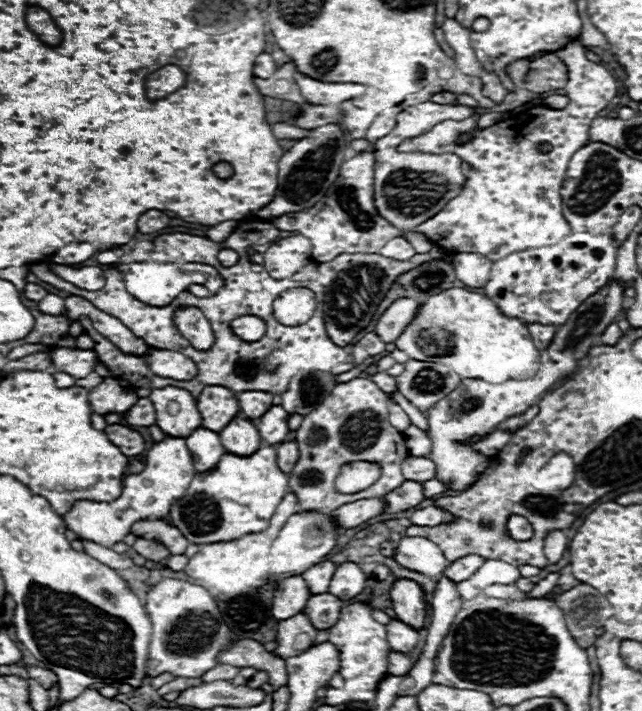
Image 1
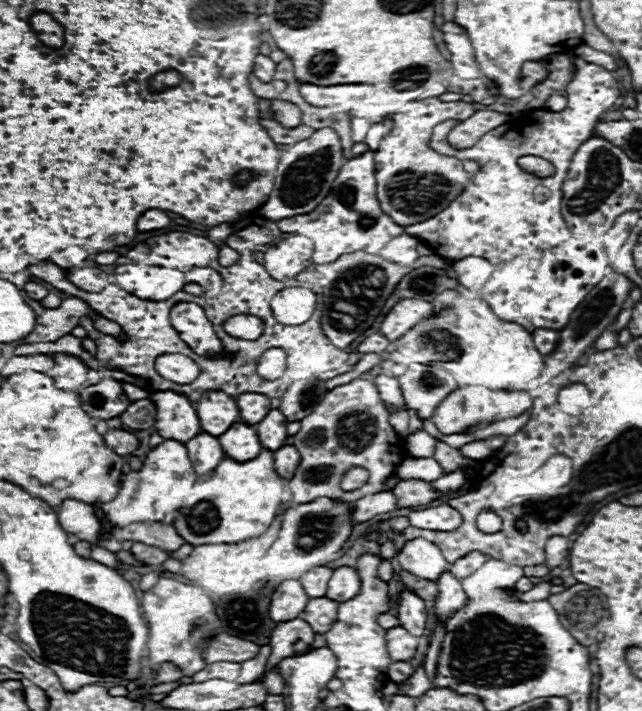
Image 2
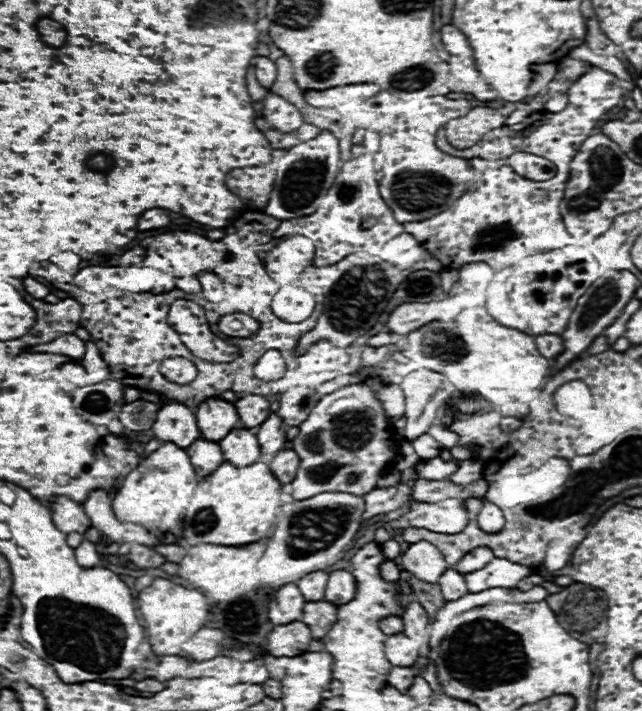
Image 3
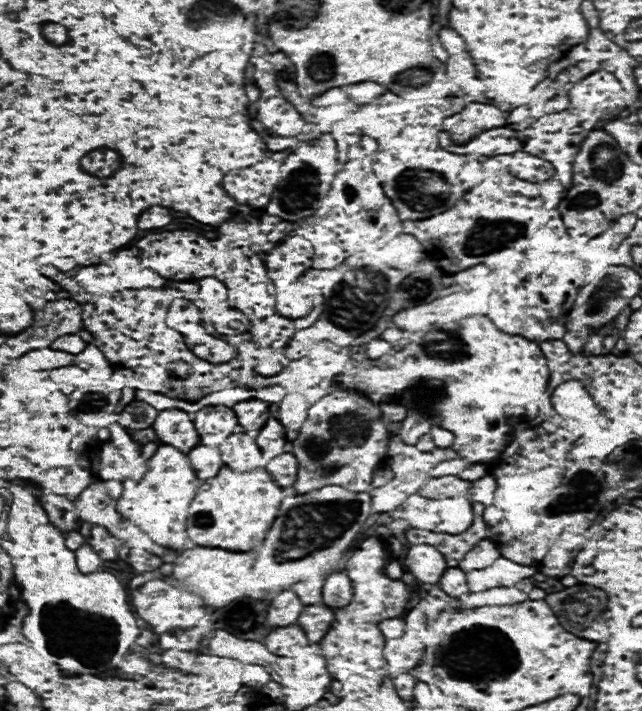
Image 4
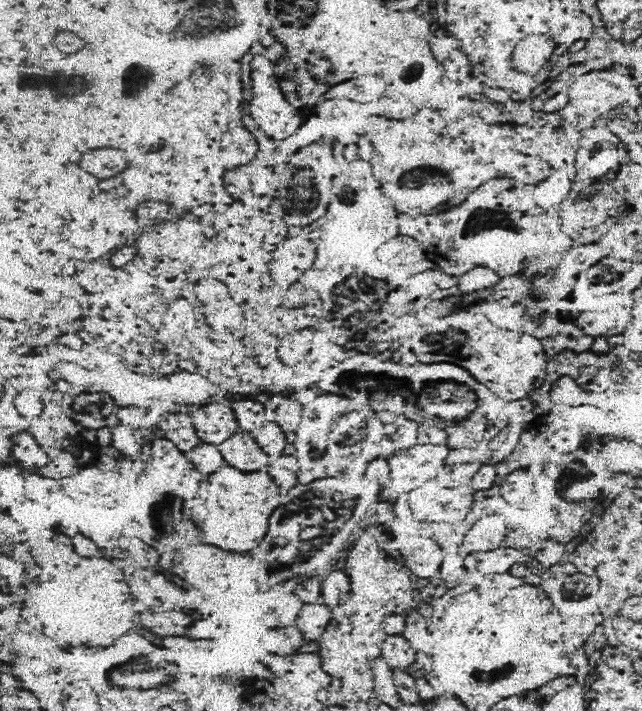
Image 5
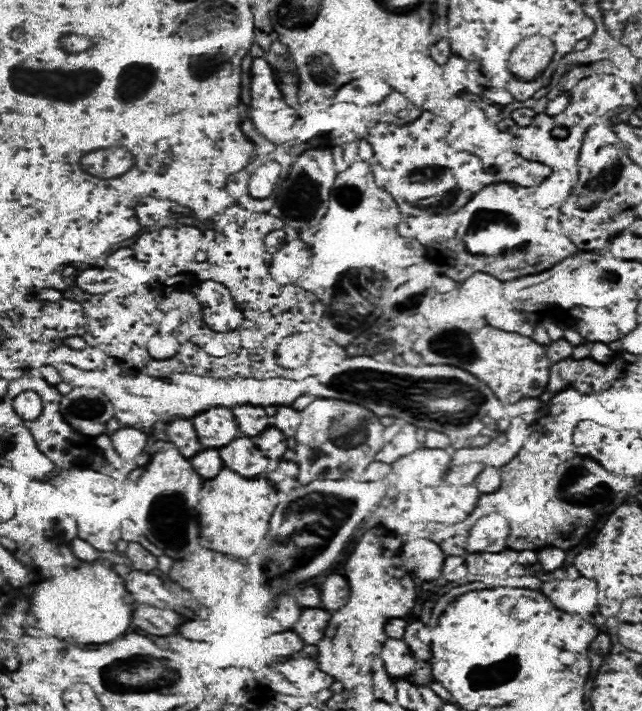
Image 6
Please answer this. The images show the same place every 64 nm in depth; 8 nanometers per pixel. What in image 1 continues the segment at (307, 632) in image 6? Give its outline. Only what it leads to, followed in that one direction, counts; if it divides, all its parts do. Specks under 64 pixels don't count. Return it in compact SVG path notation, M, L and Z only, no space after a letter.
M330 592L312 594L310 600L306 602L304 614L312 620L312 624L318 630L328 630L330 626L336 624L342 606L344 606L344 602L340 598L336 598L334 594L330 594Z

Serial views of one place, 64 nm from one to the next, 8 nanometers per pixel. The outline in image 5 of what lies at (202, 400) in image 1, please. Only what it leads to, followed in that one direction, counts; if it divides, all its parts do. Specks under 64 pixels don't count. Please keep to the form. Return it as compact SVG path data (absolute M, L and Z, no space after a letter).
M218 404L204 406L196 410L192 416L192 424L196 428L196 434L200 438L200 444L220 446L234 434L242 434L244 430L238 426L234 414L230 410L224 410Z

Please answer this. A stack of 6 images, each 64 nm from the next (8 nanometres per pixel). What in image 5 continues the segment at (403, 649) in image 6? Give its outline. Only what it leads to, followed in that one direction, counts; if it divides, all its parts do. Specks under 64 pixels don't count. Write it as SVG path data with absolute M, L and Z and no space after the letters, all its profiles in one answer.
M386 638L382 644L382 658L392 670L408 670L416 664L418 654L404 638Z

